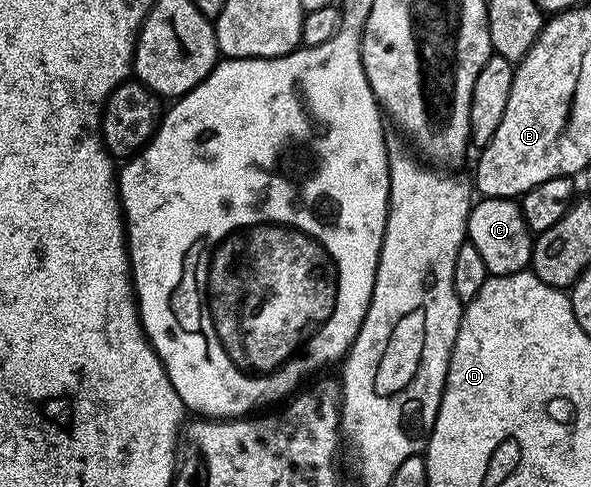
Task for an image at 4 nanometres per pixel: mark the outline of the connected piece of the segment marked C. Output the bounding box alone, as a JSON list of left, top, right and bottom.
[467,196,533,276]

